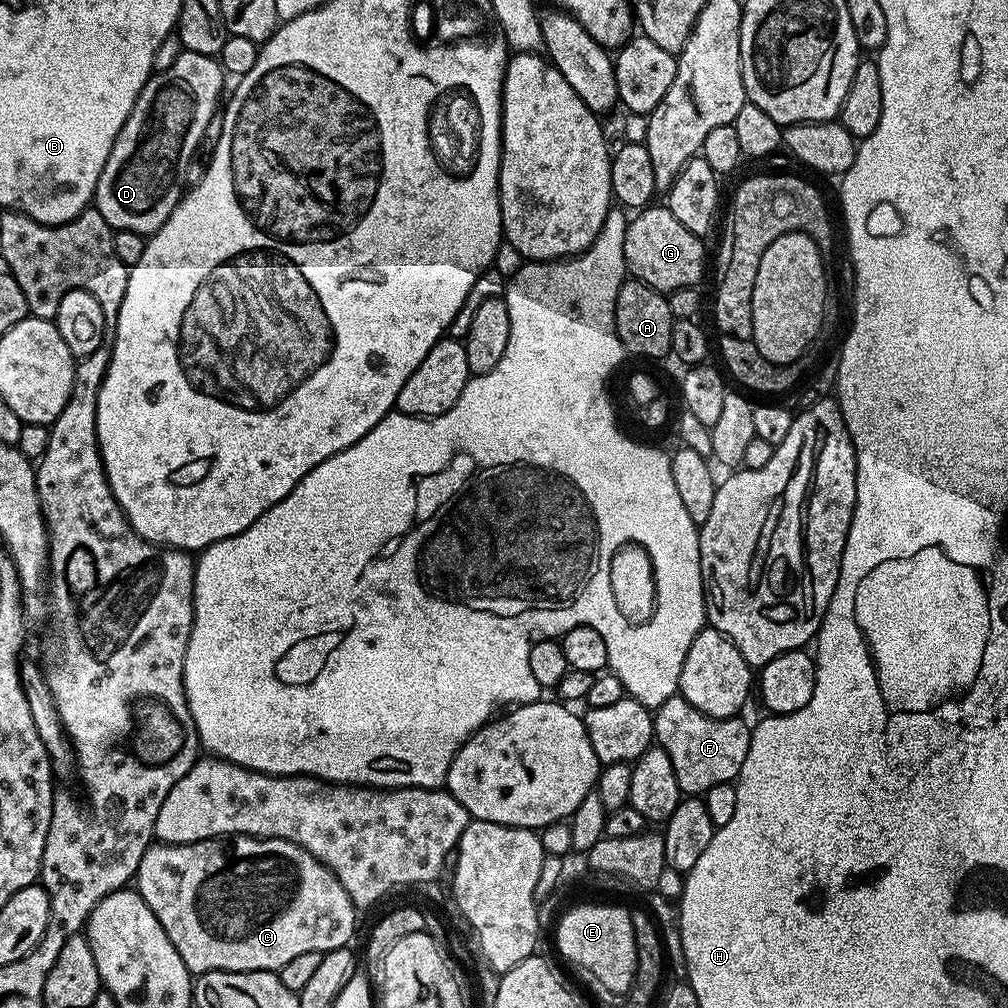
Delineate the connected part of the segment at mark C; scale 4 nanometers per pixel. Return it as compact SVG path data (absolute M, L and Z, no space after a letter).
M233 836L193 844L154 842L142 854L134 888L154 910L154 918L162 922L174 950L182 954L182 962L193 974L276 972L301 954L343 948L356 932L358 909L342 890L342 882L318 858L285 840Z

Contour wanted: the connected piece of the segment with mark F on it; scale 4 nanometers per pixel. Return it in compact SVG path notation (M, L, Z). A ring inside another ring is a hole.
M679 694L662 702L662 706L654 712L655 743L664 748L666 754L670 754L670 762L674 762L674 774L678 778L681 793L689 797L699 797L719 784L733 783L742 770L742 762L746 762L746 750L750 750L751 737L749 725L744 725L740 718L719 720L713 716L707 716L694 706L690 706L690 702L686 702Z

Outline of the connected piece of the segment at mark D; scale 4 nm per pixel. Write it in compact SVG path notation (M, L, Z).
M181 51L178 59L169 68L159 69L149 76L146 86L134 102L132 113L117 134L110 150L110 158L106 158L106 166L98 178L94 207L102 214L102 218L106 218L113 230L136 232L147 238L168 221L185 191L184 175L188 172L188 163L200 148L200 140L210 118L217 115L224 80L226 81L226 73L217 57L185 51Z

